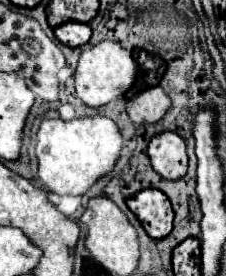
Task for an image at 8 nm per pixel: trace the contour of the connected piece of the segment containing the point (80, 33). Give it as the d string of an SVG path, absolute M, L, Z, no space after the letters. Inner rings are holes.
M65 22L55 28L55 36L65 46L83 46L91 38L91 26L83 22Z

